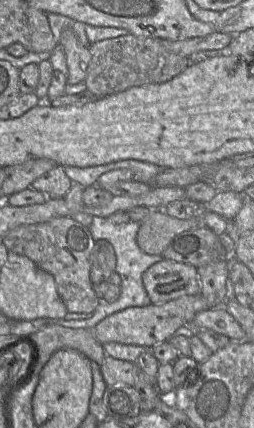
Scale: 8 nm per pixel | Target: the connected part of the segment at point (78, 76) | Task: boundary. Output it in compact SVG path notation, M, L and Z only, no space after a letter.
M66 29L61 33L59 46L63 49L67 62L67 83L84 82L91 54L88 46L81 44L75 33Z

